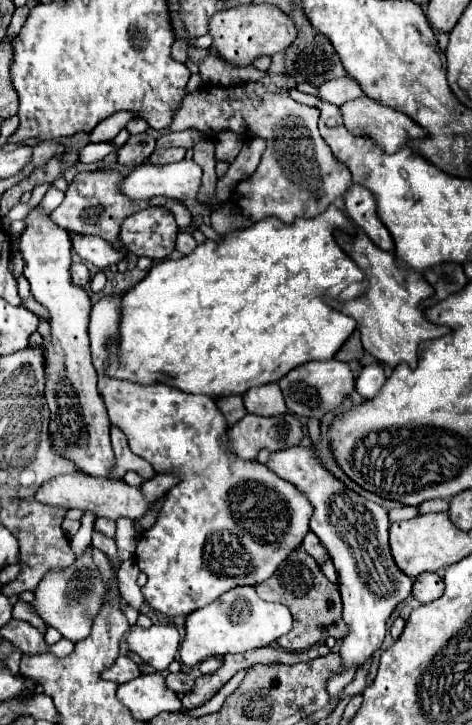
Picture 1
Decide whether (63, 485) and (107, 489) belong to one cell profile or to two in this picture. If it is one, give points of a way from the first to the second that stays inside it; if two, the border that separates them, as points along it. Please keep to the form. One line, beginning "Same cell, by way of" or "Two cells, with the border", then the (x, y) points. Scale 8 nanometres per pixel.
Same cell, by way of (64, 486)

